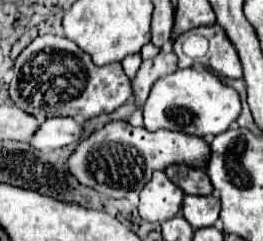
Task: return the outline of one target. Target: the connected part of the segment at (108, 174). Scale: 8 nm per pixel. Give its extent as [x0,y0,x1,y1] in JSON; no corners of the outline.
[68,121,210,199]

